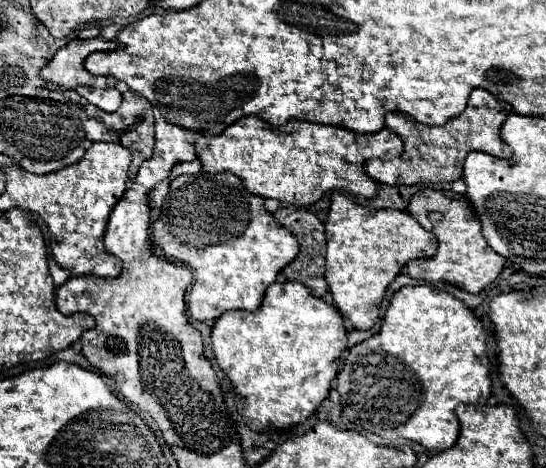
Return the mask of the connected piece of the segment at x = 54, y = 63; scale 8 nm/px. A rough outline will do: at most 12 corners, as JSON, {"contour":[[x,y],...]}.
{"contour":[[69,40],[59,48],[41,78],[65,88],[97,82],[83,68],[83,60],[97,50],[121,44],[103,40]]}

